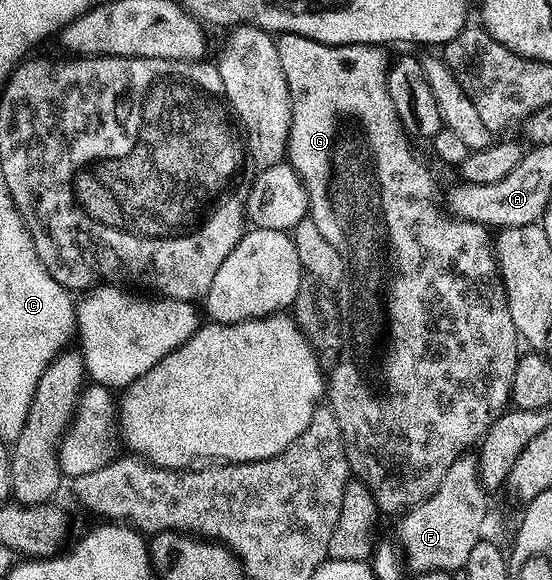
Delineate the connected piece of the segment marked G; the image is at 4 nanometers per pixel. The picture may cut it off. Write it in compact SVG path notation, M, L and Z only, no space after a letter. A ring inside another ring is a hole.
M280 35L276 39L276 48L278 49L278 61L282 61L282 73L286 73L286 85L290 89L290 97L292 98L292 128L288 134L286 159L304 181L305 189L309 195L308 210L310 217L314 221L314 225L318 225L318 230L322 232L322 237L326 237L326 241L330 241L330 245L334 245L334 249L338 249L338 253L344 262L344 282L338 288L338 294L340 296L335 296L334 299L336 309L340 313L340 353L331 364L331 367L333 366L332 375L330 371L326 379L326 403L327 406L331 407L334 417L338 421L338 429L344 438L344 452L348 458L351 474L359 482L368 486L376 502L376 507L380 510L381 516L387 517L387 515L396 514L396 516L399 516L401 513L416 507L422 501L426 501L436 492L438 485L442 485L442 481L446 477L446 469L450 469L450 465L454 465L456 459L465 453L471 452L479 444L480 440L484 438L484 435L490 429L490 425L494 425L494 421L498 421L500 414L509 406L512 398L512 382L515 377L517 360L520 359L522 351L516 348L518 336L514 329L514 321L510 317L508 299L504 296L504 284L498 281L498 264L494 250L494 239L490 234L489 228L482 226L481 223L471 223L465 219L455 218L448 213L440 215L439 209L428 200L432 195L431 189L428 188L432 183L432 179L424 172L423 165L416 160L416 155L412 152L411 145L408 144L410 142L409 136L406 134L402 124L400 124L400 118L394 109L394 101L390 101L390 93L388 92L390 58L388 59L387 53L384 52L387 50L383 46L370 43L347 43L346 45L338 45L336 47L333 43L319 43L301 35Z

